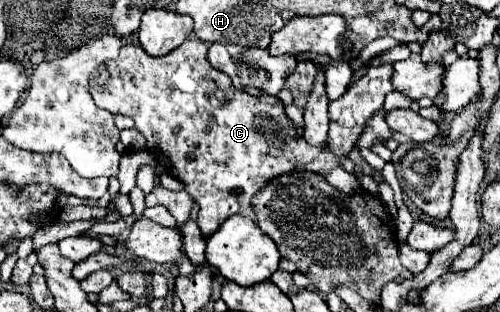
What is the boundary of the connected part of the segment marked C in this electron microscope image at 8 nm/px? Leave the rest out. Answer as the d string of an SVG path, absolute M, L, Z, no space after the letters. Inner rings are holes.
M188 38L182 46L172 50L166 56L154 58L142 50L138 44L126 44L122 46L122 52L116 60L108 62L112 80L110 84L100 90L92 88L92 98L94 102L108 110L108 112L118 112L124 116L130 116L136 122L136 130L148 140L148 152L156 158L156 162L168 172L170 176L178 178L184 182L186 192L198 202L200 212L198 212L198 226L204 236L210 236L212 232L218 230L218 226L232 214L248 216L256 220L254 210L252 210L252 196L258 192L262 184L268 180L292 172L292 170L310 170L316 174L326 176L332 168L340 166L338 158L344 158L352 152L354 144L362 136L366 122L382 108L384 96L392 92L392 64L368 68L368 72L358 80L352 82L338 100L330 102L330 130L328 130L328 140L326 140L326 150L314 150L306 142L302 134L290 126L290 118L286 118L286 106L278 96L250 96L246 92L238 92L230 78L222 74L220 70L212 68L206 60L206 44L202 44L196 38Z

